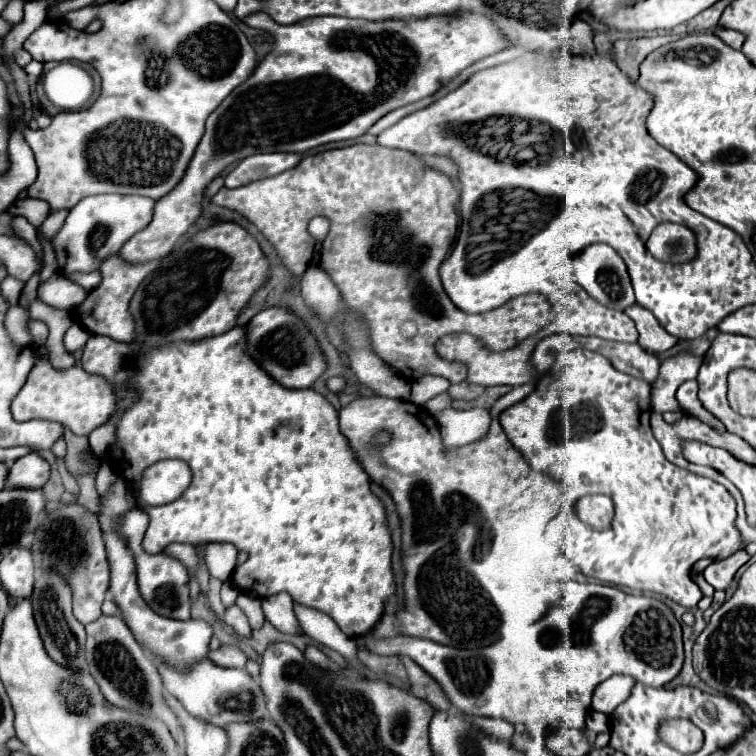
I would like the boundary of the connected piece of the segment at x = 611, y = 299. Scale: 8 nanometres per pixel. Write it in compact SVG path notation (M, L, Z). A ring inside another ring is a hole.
M604 244L584 248L580 256L572 260L572 272L576 282L600 304L608 308L630 308L632 304L636 304L632 284L624 284L624 261L612 248L606 248Z

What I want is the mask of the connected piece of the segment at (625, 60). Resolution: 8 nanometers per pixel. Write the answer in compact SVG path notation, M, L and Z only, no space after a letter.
M652 36L652 38L636 38L636 40L616 40L612 46L612 56L616 66L630 76L630 80L638 82L638 66L654 48L678 40L678 36Z

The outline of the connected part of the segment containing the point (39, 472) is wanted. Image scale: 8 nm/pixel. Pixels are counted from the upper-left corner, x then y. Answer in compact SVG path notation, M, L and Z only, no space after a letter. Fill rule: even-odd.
M36 452L18 458L8 470L10 488L42 488L50 476L50 466Z

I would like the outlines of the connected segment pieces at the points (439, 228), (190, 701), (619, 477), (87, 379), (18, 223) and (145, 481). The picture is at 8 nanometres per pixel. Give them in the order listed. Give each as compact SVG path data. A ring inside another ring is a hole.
M354 144L320 152L316 156L306 156L292 170L250 182L236 190L222 188L218 194L220 206L244 214L274 246L280 262L294 276L302 276L306 272L306 264L310 264L310 256L314 252L316 238L306 230L310 218L328 218L330 232L322 242L324 256L320 258L318 266L340 288L344 302L348 302L366 318L374 352L410 384L428 374L442 376L452 384L466 378L464 362L450 362L438 356L436 342L442 336L466 332L476 336L484 346L490 346L492 352L504 352L520 344L526 336L538 332L550 318L552 306L542 294L516 296L500 308L484 314L466 314L452 304L442 288L438 268L446 258L458 230L458 214L452 208L458 202L458 188L446 174L430 168L412 152L392 150L378 144Z
M210 660L194 664L188 674L180 674L174 668L160 664L158 670L162 674L166 690L182 702L182 706L192 712L192 716L200 716L200 720L208 720L208 724L216 724L224 728L224 724L240 722L240 720L262 720L268 716L264 696L258 688L258 682L250 678L244 670L238 668L220 668Z
M578 348L578 350L572 350L572 352L560 352L554 360L554 366L550 368L550 372L546 372L546 376L540 378L540 382L536 384L534 392L530 396L526 396L524 400L520 400L518 404L506 408L502 414L500 414L500 424L506 432L506 436L510 438L510 442L522 450L522 454L528 458L530 466L534 470L540 470L552 478L556 478L558 482L562 482L566 486L566 496L568 500L572 502L572 512L568 512L568 516L572 518L572 528L574 528L574 534L576 534L576 542L574 542L574 564L580 568L580 572L584 576L594 576L598 580L604 580L604 582L612 582L612 584L622 584L622 586L628 586L628 588L636 588L636 590L650 590L650 592L658 592L658 594L664 594L668 598L672 598L674 602L678 602L680 606L686 606L686 608L692 608L698 604L698 600L702 598L702 592L700 588L692 582L690 578L690 570L692 566L700 560L700 558L706 558L706 556L714 556L718 560L730 556L732 552L740 550L746 546L746 542L742 542L740 538L740 532L736 530L734 526L734 518L736 518L736 502L734 498L728 494L728 490L722 486L722 484L716 484L708 478L702 478L702 476L696 476L688 470L682 470L674 464L670 464L666 458L664 458L664 452L660 450L660 444L658 440L654 438L652 434L652 426L650 426L650 416L652 416L652 398L650 398L650 382L642 380L642 378L634 378L634 376L628 376L624 372L618 372L604 356L596 354L596 352L590 352L586 348ZM588 494L604 494L608 498L614 500L614 522L610 524L610 528L606 530L592 530L590 526L586 526L582 520L578 520L576 516L576 502Z
M42 350L38 352L40 354L36 354L36 364L28 376L28 382L12 402L14 418L16 420L32 420L32 418L54 420L70 428L76 435L88 436L94 428L104 424L114 412L114 404L116 404L114 390L108 386L108 382L102 376L92 376L82 368L58 370L48 360L48 354L44 354Z
M16 216L12 219L11 226L15 234L26 241L36 250L38 256L43 256L43 249L40 242L37 239L35 228L27 221L26 218Z
M162 460L147 467L140 478L138 500L142 506L158 506L176 500L190 484L190 468L180 460Z

